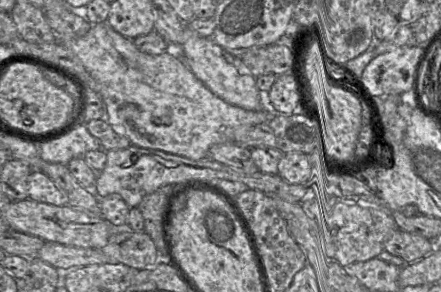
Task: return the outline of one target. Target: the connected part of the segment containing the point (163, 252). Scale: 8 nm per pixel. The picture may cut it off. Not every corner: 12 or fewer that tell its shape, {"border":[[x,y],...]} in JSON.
{"border":[[166,185],[137,207],[144,232],[160,252],[160,262],[175,262],[165,230],[175,202],[194,186]]}

